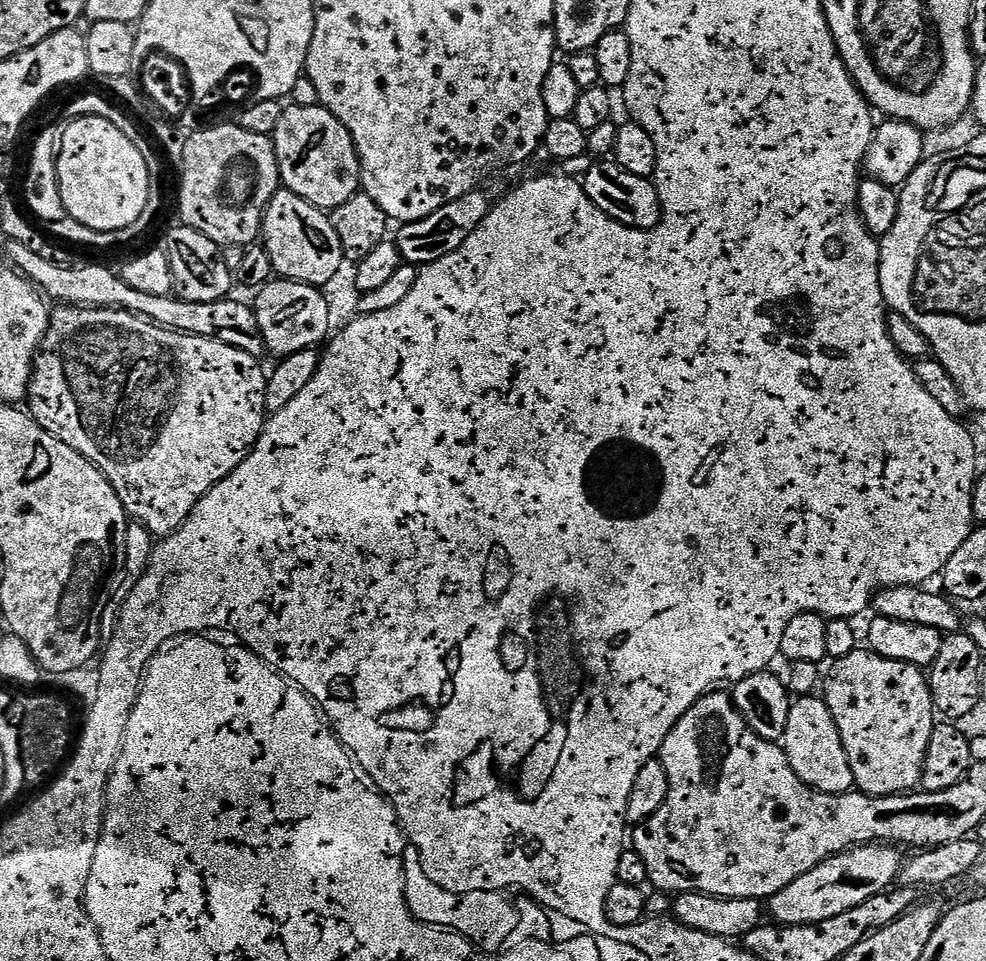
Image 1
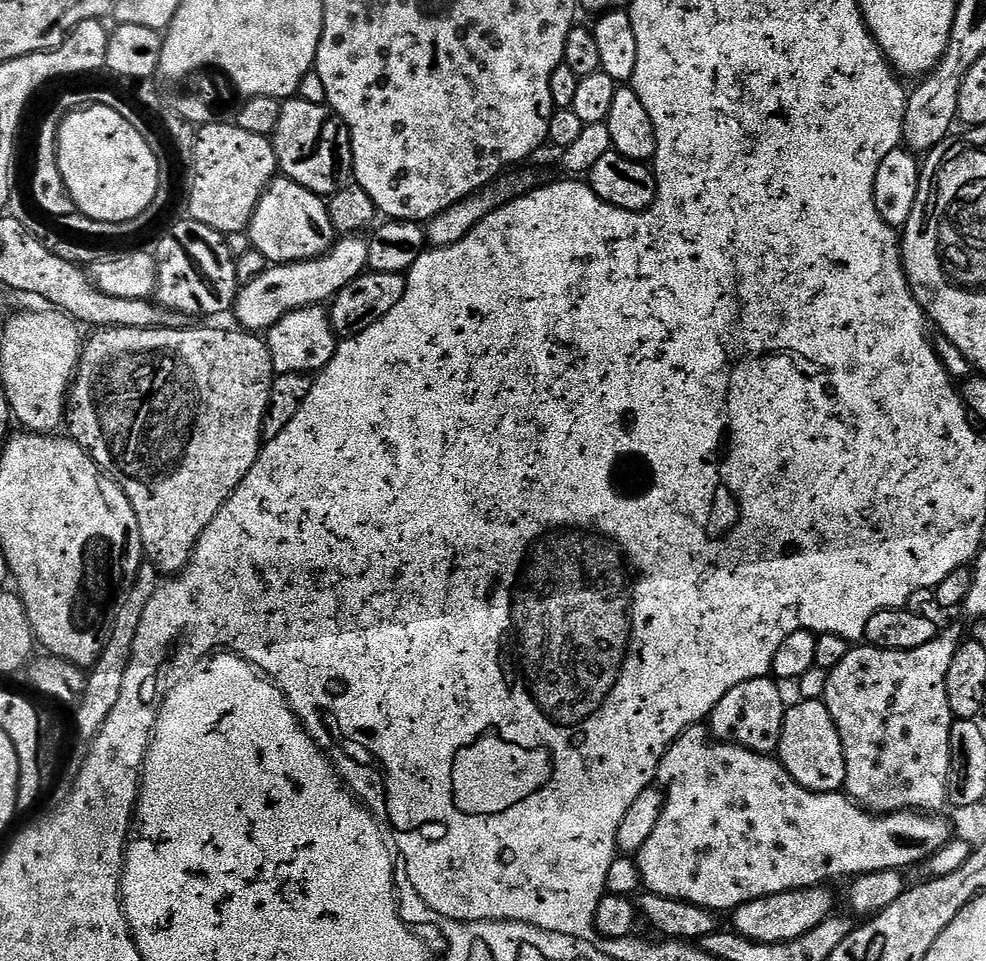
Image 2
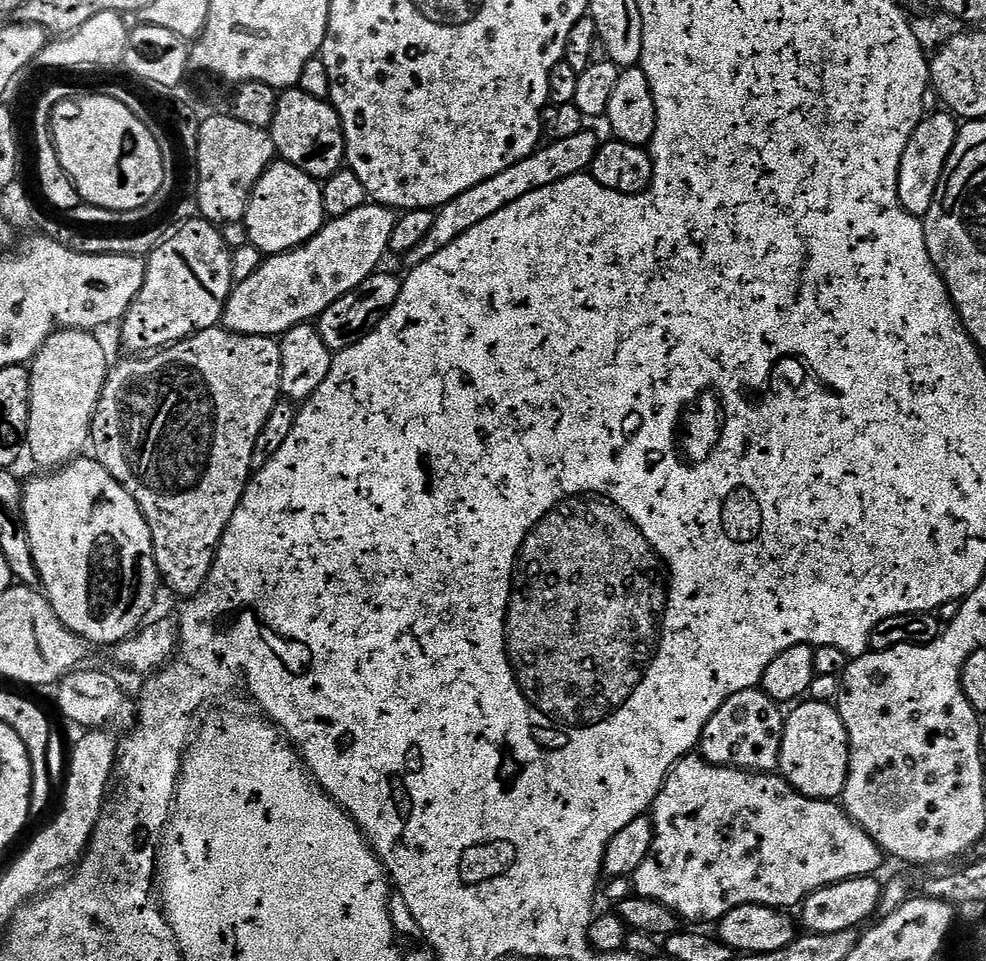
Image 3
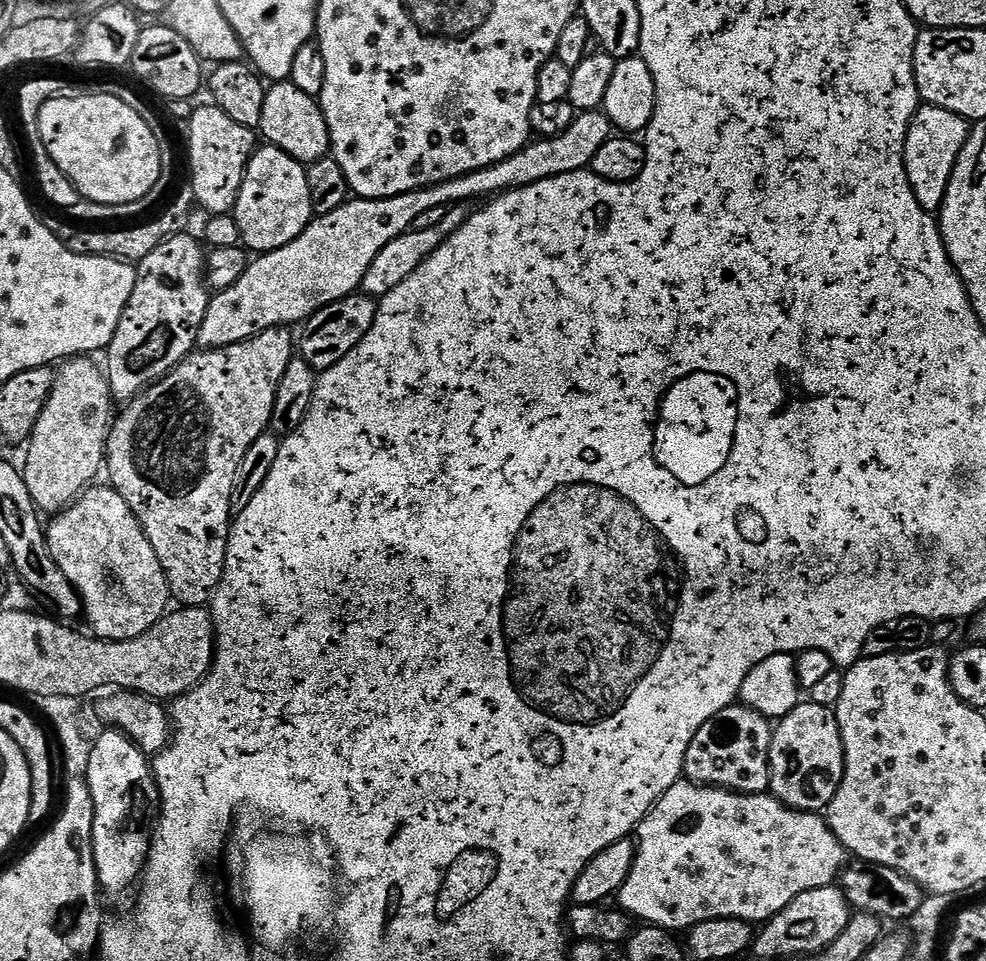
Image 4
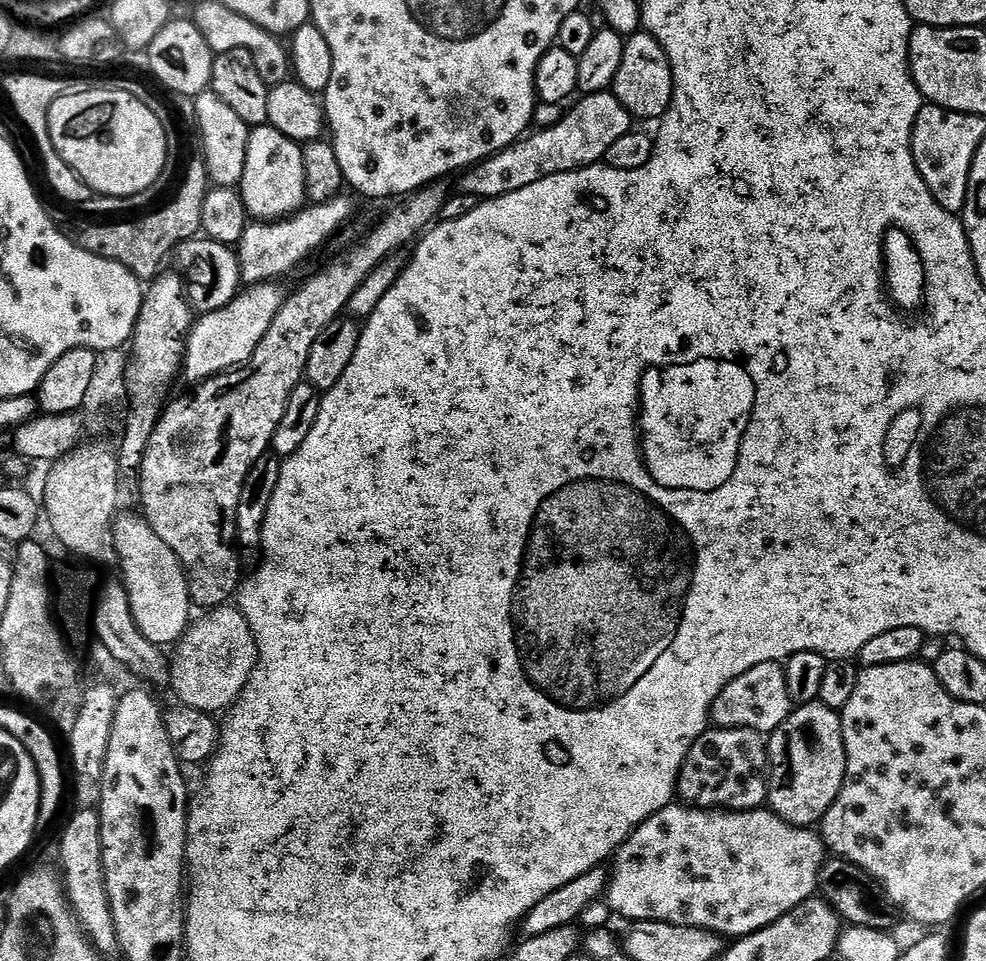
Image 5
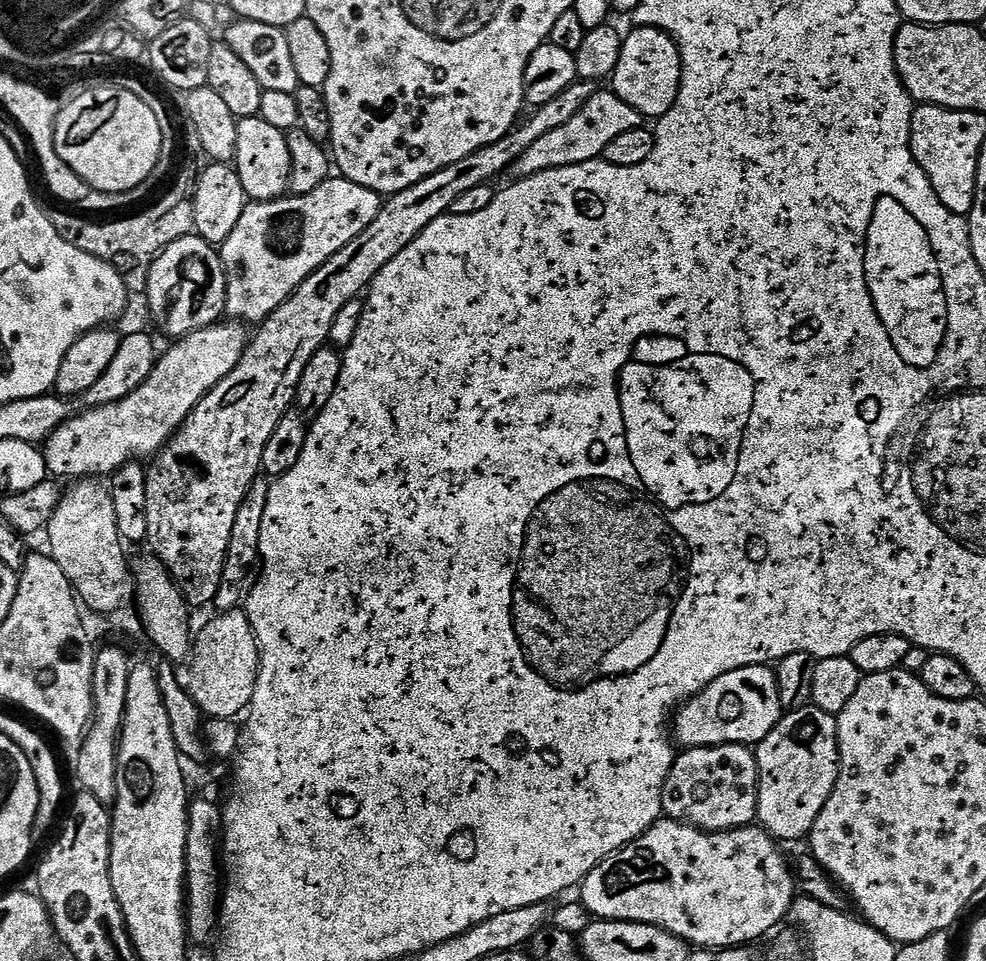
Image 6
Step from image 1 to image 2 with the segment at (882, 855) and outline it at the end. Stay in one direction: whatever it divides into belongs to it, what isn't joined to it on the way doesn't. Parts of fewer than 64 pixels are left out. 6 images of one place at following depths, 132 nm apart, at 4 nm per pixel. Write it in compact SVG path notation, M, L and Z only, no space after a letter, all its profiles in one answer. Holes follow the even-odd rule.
M827 887L799 888L782 894L770 894L751 900L731 913L731 927L738 935L758 943L788 943L814 930L819 923L833 915L832 896Z

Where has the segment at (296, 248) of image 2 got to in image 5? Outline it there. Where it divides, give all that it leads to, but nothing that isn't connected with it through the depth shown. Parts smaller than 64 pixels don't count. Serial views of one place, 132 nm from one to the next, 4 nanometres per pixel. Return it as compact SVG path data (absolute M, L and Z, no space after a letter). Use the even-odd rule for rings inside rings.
M269 123L253 127L248 133L246 166L238 193L253 221L275 222L295 216L306 204L306 170L302 170L301 145Z

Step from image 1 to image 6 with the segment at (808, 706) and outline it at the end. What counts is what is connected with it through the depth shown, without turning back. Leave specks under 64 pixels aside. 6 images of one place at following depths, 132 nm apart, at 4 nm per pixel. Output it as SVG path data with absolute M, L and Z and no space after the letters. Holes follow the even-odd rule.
M814 706L781 715L766 739L755 749L760 771L756 815L765 832L777 841L800 840L809 835L830 798L840 773L836 716Z

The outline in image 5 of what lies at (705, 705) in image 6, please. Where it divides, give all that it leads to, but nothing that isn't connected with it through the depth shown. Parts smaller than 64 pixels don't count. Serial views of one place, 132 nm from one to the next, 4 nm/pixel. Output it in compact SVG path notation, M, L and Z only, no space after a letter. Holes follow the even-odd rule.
M779 663L763 664L746 670L718 698L712 707L711 723L718 728L749 728L761 734L771 734L791 712L794 705L790 694L786 694L784 669Z

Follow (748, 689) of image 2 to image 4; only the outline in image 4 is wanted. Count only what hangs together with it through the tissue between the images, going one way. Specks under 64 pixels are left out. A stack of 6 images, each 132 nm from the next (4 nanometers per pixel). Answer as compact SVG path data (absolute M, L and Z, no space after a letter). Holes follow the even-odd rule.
M733 706L722 710L698 734L694 734L694 742L690 742L690 750L686 750L684 776L691 783L702 784L710 788L727 788L729 792L738 792L745 796L755 796L769 791L772 782L772 767L768 759L772 749L774 728L768 717L755 712L753 708Z

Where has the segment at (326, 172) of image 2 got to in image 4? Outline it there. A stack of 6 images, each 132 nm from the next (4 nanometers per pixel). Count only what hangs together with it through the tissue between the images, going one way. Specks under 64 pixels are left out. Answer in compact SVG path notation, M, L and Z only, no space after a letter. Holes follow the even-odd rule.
M276 82L265 91L262 106L262 122L258 129L259 135L264 136L271 147L290 154L298 163L305 166L316 164L329 155L332 139L326 126L324 112L320 101L315 96L303 93L291 82Z

